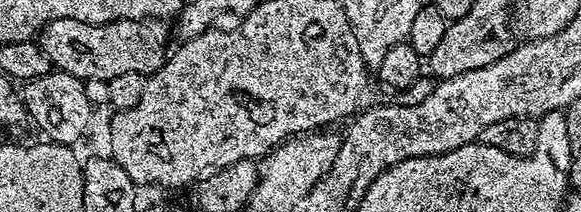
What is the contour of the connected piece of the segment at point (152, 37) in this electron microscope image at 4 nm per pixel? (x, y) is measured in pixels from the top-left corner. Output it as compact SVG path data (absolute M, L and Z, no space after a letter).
M56 18L42 28L39 45L50 67L82 80L109 82L115 76L124 76L127 72L148 76L166 60L165 45L169 42L169 30L165 25L160 18L115 20L98 26L70 18Z

